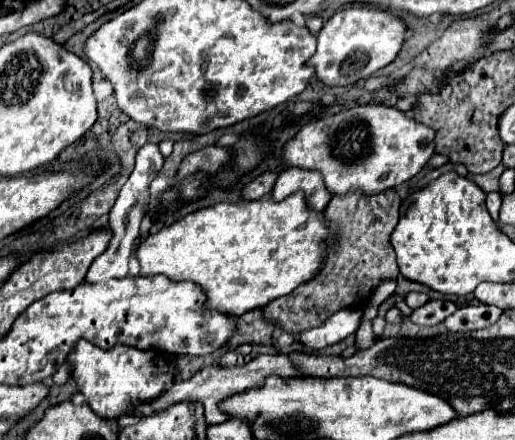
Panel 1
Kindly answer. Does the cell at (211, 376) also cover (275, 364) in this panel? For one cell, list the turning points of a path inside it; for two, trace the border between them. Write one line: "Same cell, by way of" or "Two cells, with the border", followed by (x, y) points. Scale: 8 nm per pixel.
Same cell, by way of (254, 376)

